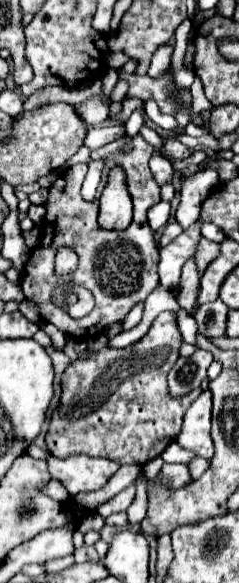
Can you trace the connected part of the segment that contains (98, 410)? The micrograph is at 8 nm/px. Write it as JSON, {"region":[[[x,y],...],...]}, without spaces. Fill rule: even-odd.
{"region":[[[162,312],[150,326],[148,334],[140,342],[126,348],[110,348],[104,334],[94,338],[88,346],[92,350],[92,356],[72,362],[62,376],[62,400],[52,414],[52,422],[46,434],[48,450],[52,452],[52,456],[66,458],[70,454],[86,454],[110,458],[118,464],[138,466],[144,466],[152,458],[160,456],[162,450],[178,436],[188,406],[200,394],[200,390],[188,394],[186,398],[170,398],[166,394],[166,374],[180,356],[180,344],[182,334],[178,328],[178,316],[174,312]]]}

